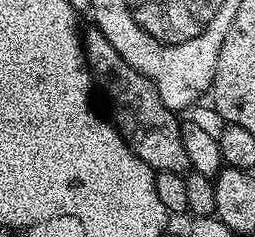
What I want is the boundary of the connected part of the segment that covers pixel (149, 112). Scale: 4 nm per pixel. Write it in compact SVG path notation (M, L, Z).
M94 25L88 27L88 31L86 28L81 35L83 54L87 57L87 69L91 72L94 86L103 87L108 101L111 102L109 115L115 128L126 139L133 153L137 153L152 171L183 175L190 168L191 162L189 153L185 153L180 116L164 105L155 84L150 83L141 73L137 73L137 69L130 67L121 57L121 53L113 49L105 33L101 33Z

